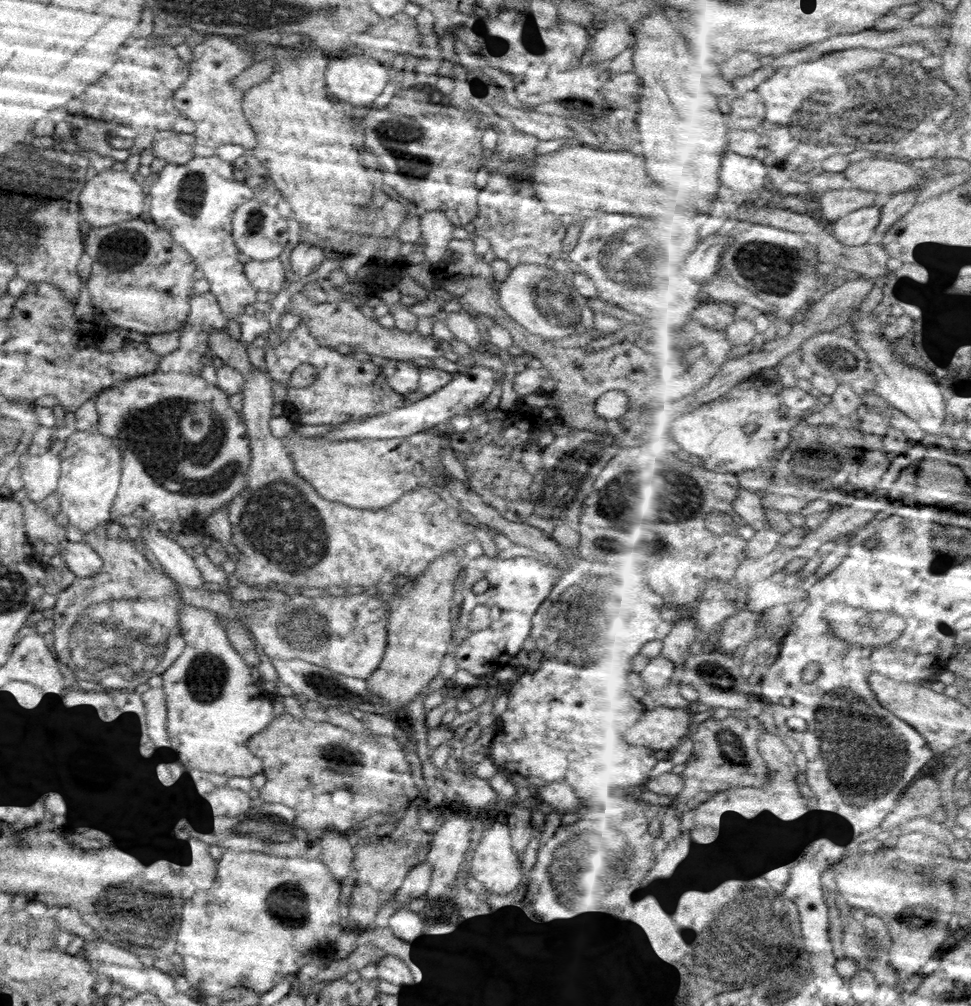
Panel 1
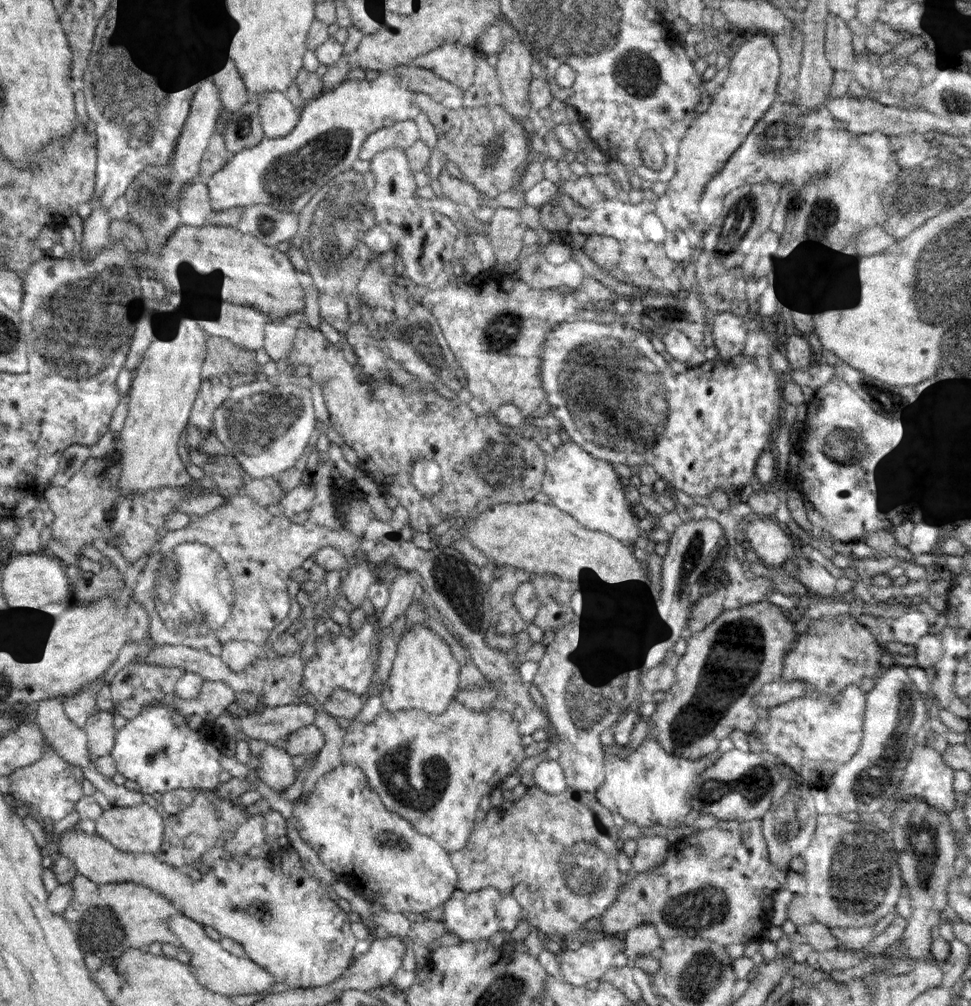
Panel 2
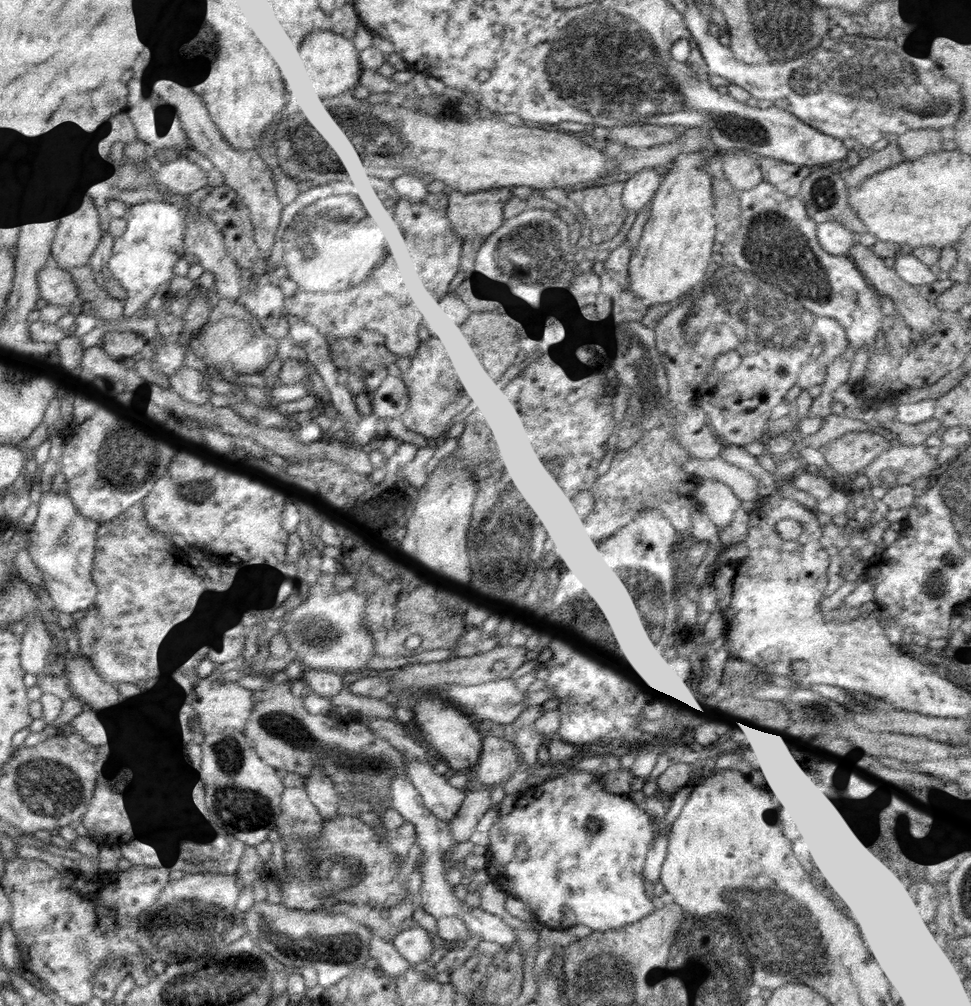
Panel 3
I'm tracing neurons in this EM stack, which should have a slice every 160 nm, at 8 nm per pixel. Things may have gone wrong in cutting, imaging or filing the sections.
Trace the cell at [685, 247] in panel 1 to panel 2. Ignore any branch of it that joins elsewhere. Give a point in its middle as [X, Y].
[242, 324]

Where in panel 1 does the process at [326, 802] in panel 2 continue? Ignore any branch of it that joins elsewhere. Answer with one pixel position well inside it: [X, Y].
[91, 473]

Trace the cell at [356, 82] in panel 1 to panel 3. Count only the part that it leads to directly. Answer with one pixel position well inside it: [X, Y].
[328, 65]

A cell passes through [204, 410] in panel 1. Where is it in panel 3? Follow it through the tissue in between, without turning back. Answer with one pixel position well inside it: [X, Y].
[207, 492]

